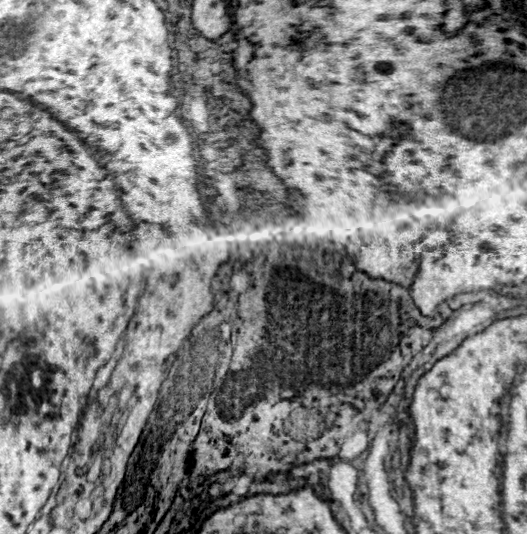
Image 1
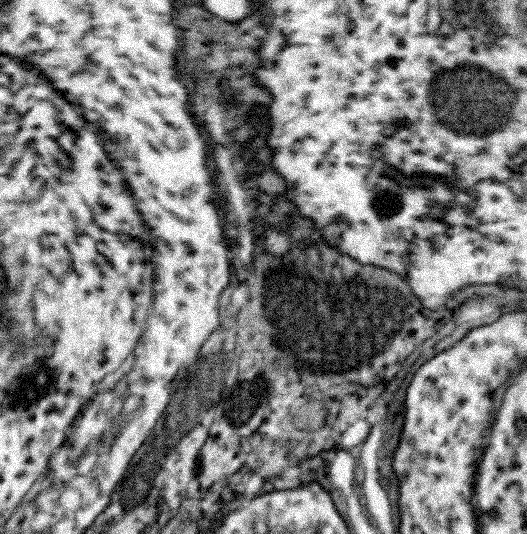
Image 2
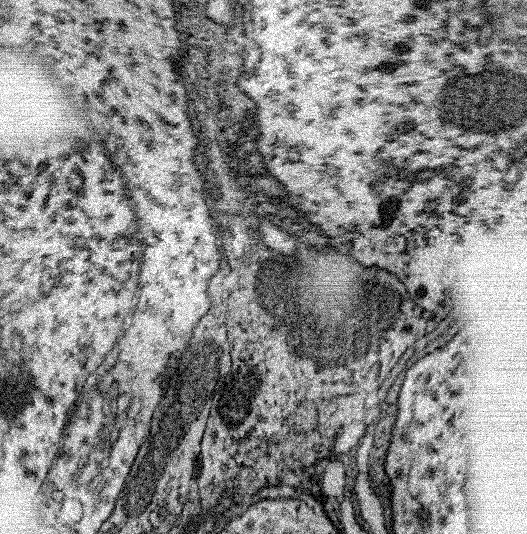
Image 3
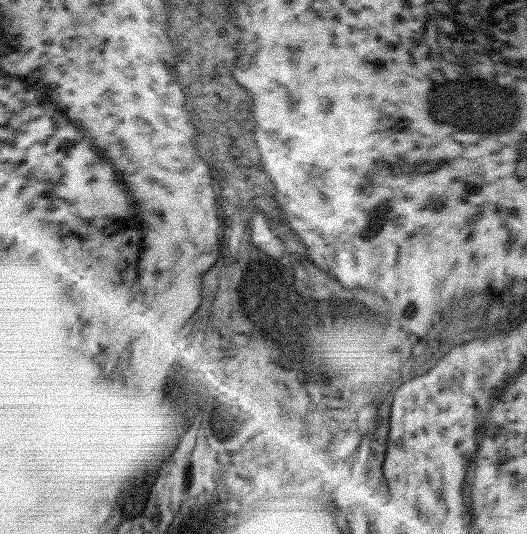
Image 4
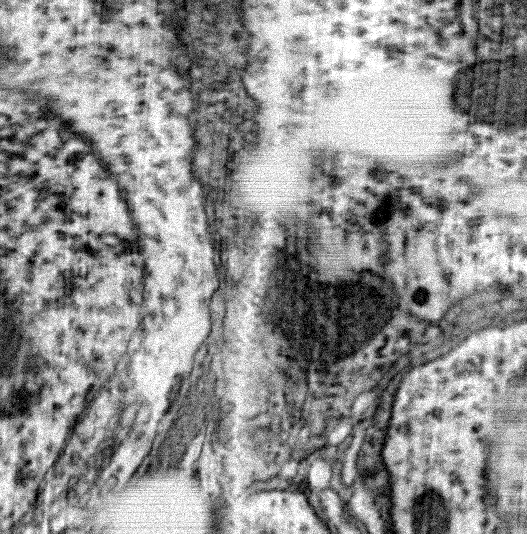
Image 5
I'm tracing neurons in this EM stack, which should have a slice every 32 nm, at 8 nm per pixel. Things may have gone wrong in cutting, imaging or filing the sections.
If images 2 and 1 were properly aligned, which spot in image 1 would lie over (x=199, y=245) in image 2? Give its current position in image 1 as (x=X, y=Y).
(x=179, y=224)

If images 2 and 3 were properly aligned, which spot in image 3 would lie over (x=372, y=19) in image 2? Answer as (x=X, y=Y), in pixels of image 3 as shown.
(x=354, y=27)

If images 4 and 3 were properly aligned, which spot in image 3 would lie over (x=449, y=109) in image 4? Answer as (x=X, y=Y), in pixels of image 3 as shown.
(x=460, y=107)

